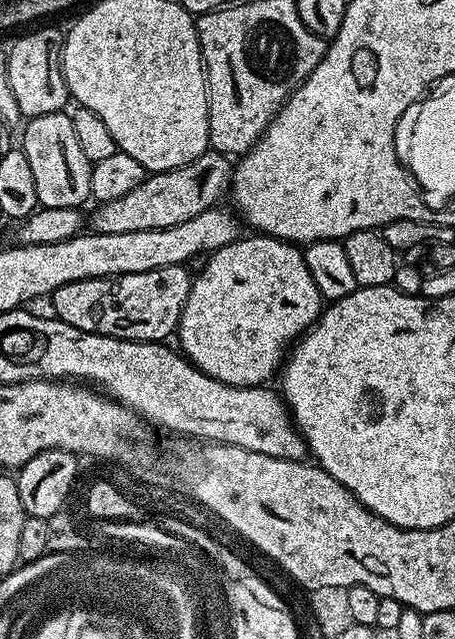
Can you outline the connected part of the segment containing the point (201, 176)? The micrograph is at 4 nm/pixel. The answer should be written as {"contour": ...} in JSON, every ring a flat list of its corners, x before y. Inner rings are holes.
{"contour":[[208,149,183,167,148,174,141,185,125,193,125,197,98,204,94,208,96,211,89,215,90,230,97,233,141,233,145,229,169,229,169,225,181,225,181,221,189,221,189,217,197,217,216,206,222,200,219,198,228,194,232,170,233,163,228,156]]}

